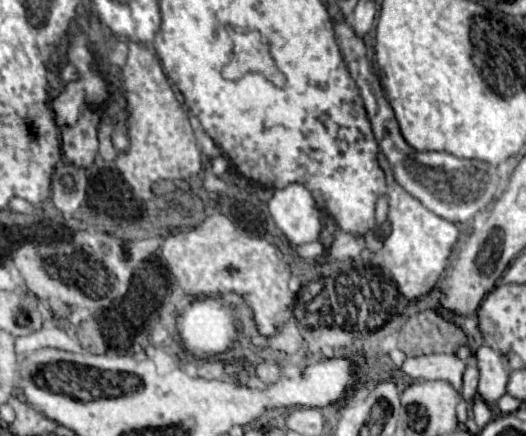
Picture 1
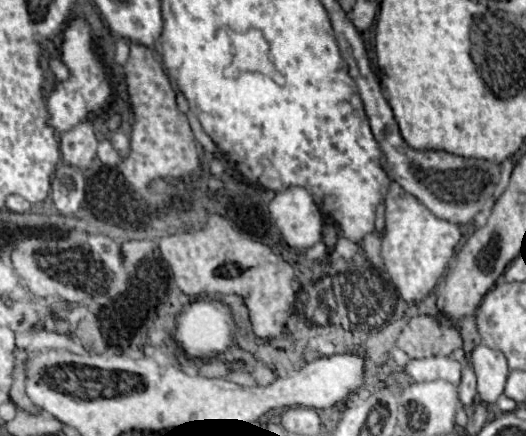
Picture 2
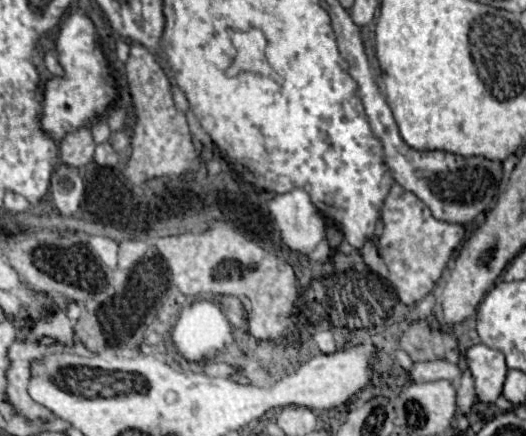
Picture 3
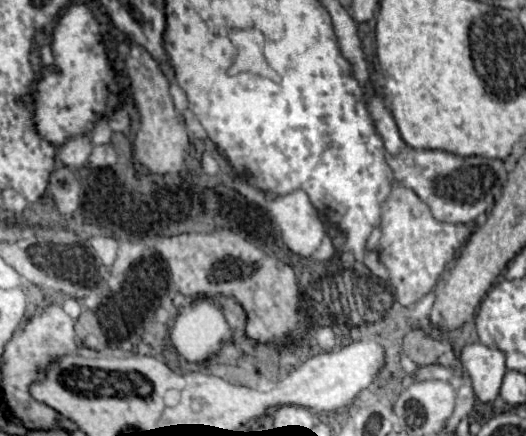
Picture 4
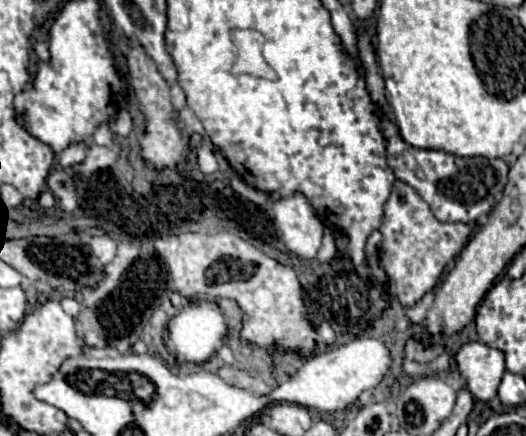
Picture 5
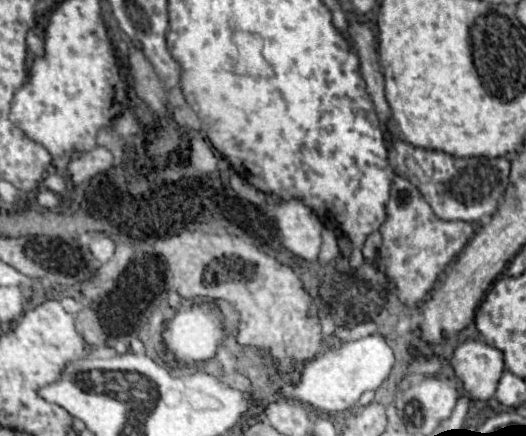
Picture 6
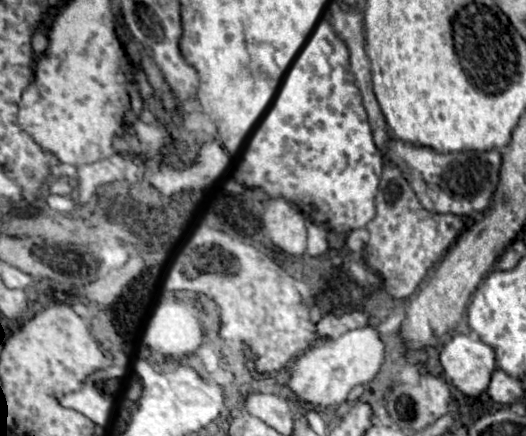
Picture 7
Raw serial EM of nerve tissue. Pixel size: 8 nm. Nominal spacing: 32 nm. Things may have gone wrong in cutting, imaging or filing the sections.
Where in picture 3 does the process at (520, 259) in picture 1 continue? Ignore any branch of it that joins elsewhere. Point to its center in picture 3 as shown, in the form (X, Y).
(519, 269)

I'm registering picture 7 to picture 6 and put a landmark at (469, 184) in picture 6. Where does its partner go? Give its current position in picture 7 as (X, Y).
(457, 179)

